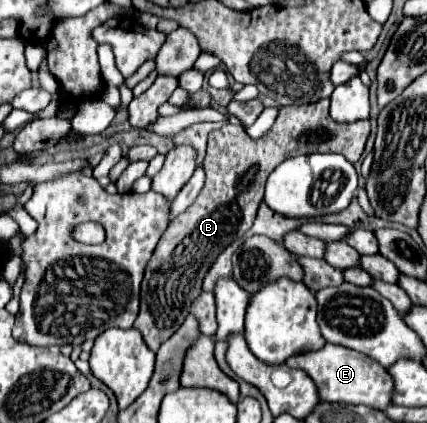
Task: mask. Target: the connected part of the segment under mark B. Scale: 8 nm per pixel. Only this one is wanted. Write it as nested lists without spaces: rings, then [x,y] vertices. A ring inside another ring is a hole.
[[[322,98],[312,104],[300,104],[300,106],[282,106],[278,112],[278,118],[274,126],[260,138],[250,138],[244,128],[236,124],[224,124],[220,130],[214,130],[208,138],[208,154],[204,158],[206,168],[206,184],[192,206],[188,206],[182,214],[178,214],[166,228],[166,232],[160,236],[158,246],[152,254],[152,260],[146,266],[146,274],[142,280],[142,292],[140,292],[140,314],[134,322],[134,328],[138,328],[144,336],[144,342],[150,350],[158,350],[164,340],[168,340],[184,322],[184,318],[190,312],[190,304],[200,296],[202,292],[202,280],[220,256],[220,252],[230,246],[234,240],[242,238],[254,218],[256,212],[264,200],[264,184],[270,172],[284,162],[286,158],[298,156],[298,154],[310,154],[310,152],[336,152],[342,154],[352,164],[360,158],[366,138],[370,134],[370,122],[368,120],[356,120],[356,122],[334,122],[328,112],[330,98]]]

